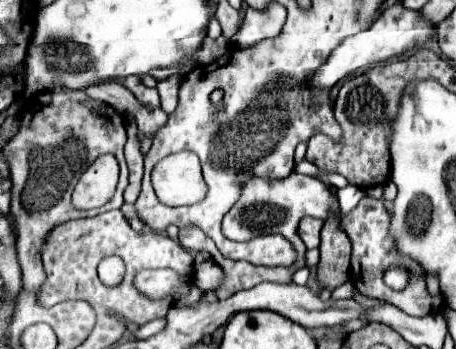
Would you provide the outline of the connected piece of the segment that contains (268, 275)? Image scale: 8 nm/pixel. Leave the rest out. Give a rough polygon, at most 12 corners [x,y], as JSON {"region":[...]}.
{"region":[[218,264],[224,272],[214,290],[226,300],[260,282],[290,284],[294,270]]}

